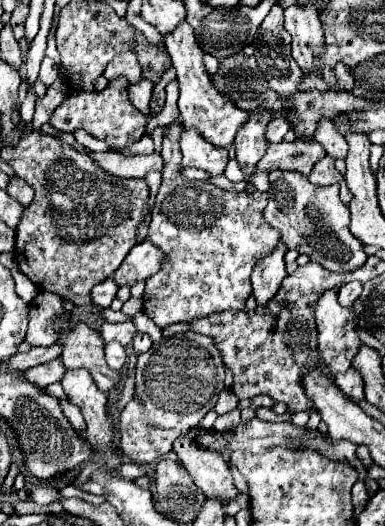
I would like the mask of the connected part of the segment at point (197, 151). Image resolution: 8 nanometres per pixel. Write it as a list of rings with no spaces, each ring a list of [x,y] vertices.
[[[194,129],[182,131],[180,149],[182,149],[184,167],[198,167],[198,169],[210,173],[212,177],[224,175],[226,163],[228,163],[228,151],[204,141],[204,137],[198,131],[194,131]]]

